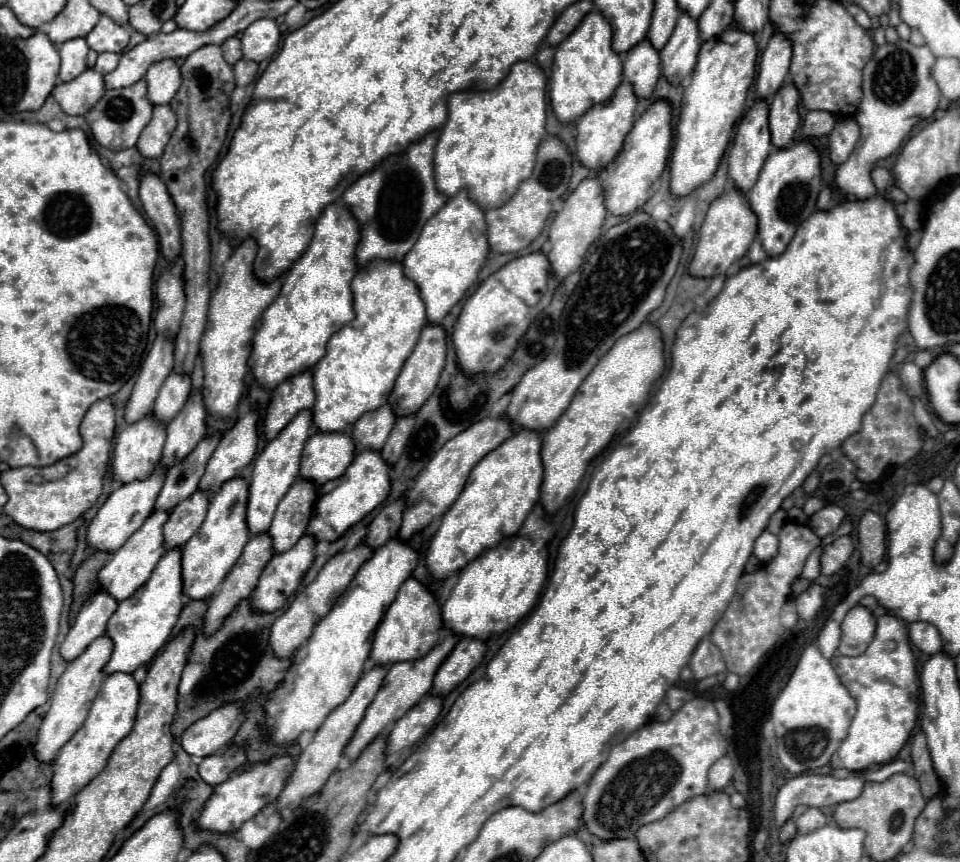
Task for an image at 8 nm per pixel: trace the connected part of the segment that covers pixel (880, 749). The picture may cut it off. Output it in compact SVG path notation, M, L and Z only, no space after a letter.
M893 614L879 616L877 632L869 648L855 658L833 656L831 664L837 670L839 680L857 702L857 712L849 726L849 734L831 758L831 768L865 770L871 764L885 764L911 736L919 708L919 680L907 626Z

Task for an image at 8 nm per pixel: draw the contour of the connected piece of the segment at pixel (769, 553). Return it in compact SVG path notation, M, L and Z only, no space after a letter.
M763 532L755 540L755 552L753 552L761 562L771 562L777 556L777 536L771 532Z

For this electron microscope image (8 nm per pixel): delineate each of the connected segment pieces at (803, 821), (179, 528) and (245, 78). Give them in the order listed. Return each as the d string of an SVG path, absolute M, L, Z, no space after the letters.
M809 808L805 814L801 814L801 816L795 820L795 824L797 824L797 832L811 832L811 830L815 830L815 828L825 826L825 816L823 816L823 812L817 810L817 808Z
M197 490L183 504L177 504L165 522L165 548L181 548L203 524L209 508L209 492Z
M239 60L233 66L233 70L235 70L237 86L247 86L247 84L251 84L255 80L259 66L257 66L257 62L251 62L251 60Z

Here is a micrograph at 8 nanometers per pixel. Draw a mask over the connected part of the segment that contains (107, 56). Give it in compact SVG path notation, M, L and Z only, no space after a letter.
M103 52L97 58L95 70L99 74L109 74L109 72L113 72L117 68L117 62L119 62L119 54L115 54L115 52Z

